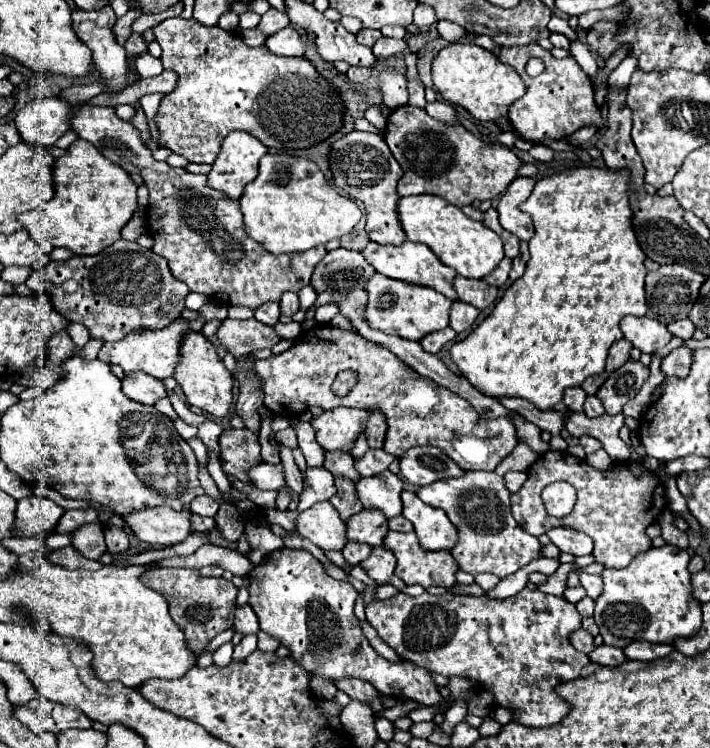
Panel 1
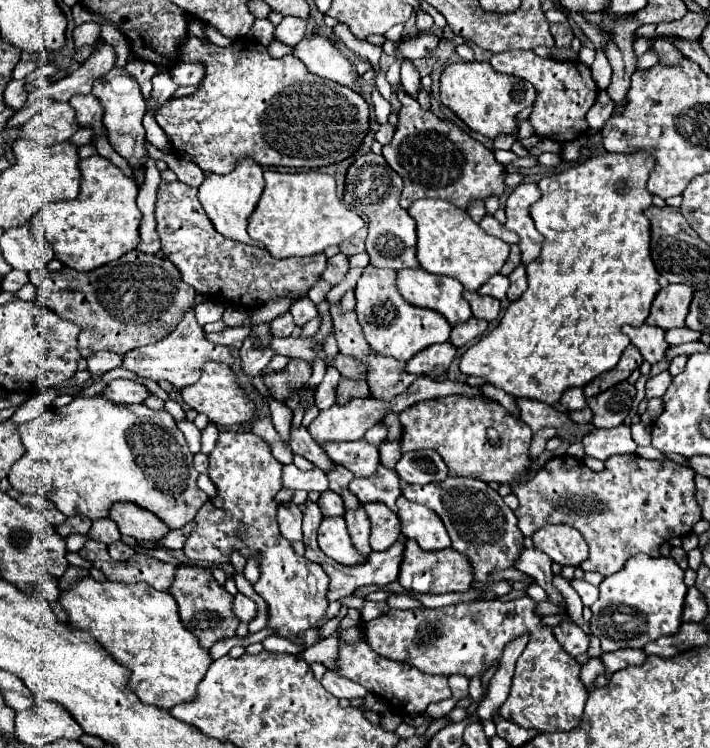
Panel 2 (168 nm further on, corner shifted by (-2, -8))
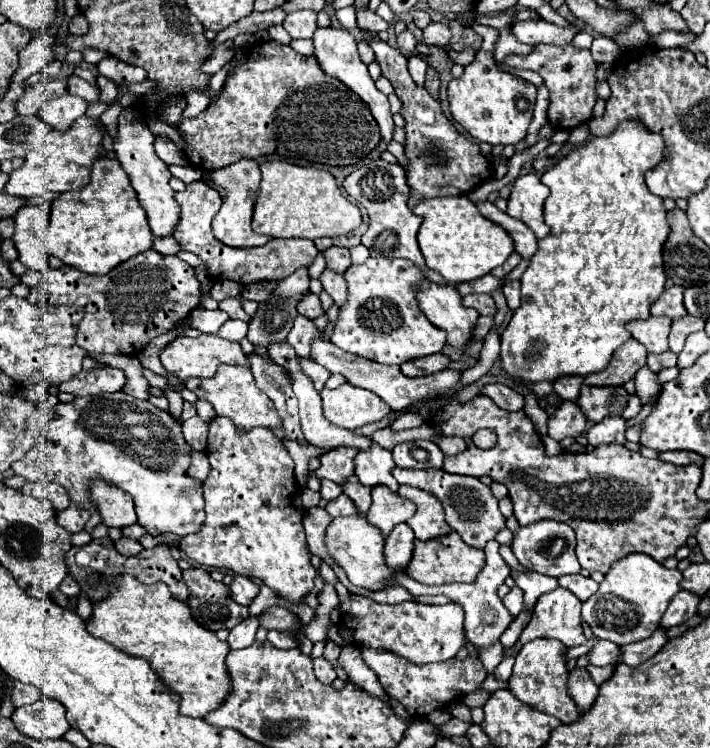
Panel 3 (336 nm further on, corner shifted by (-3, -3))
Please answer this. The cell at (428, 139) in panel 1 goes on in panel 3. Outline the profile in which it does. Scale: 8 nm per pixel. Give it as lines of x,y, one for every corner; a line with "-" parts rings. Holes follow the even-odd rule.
376,36
372,38
370,46
376,54
376,62
382,68
382,76
386,76
392,82
394,92
402,100
400,114
406,120
404,152
408,158
408,164
404,168
408,172
408,186
410,186
408,206
414,208
420,200
436,198
436,196
462,196
462,194
468,194
470,190
478,188
486,180
490,180
492,168
490,168
490,162
482,156
480,146
476,142
466,140
454,128
454,124
444,116
440,102
434,100
426,92
426,88
414,84
414,80
408,72
406,56
398,48
392,48
388,42
382,42

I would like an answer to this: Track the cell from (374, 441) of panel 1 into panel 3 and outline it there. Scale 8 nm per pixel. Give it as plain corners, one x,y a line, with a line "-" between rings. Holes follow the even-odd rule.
324,270
324,274
320,276
320,282
322,282
322,286
324,286
324,290
332,296
332,300
334,300
334,304
344,304
344,300
346,300
346,284
344,284
344,278
340,276
340,274
336,274
336,272
332,272
332,270

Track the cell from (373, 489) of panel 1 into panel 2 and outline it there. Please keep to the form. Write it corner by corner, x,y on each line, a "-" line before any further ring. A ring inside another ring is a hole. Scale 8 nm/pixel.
379,465
371,477
355,477
349,483
349,489
351,493
357,495
361,503
381,501
391,511
397,511
395,501
401,495
401,485
399,485
399,475
393,469

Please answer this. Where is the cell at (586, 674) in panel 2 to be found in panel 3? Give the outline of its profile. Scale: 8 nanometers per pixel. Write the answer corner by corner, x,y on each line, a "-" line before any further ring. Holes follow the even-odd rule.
574,668
568,676
568,692
578,704
580,712
586,712
598,696
598,686
592,682
590,672
586,668

